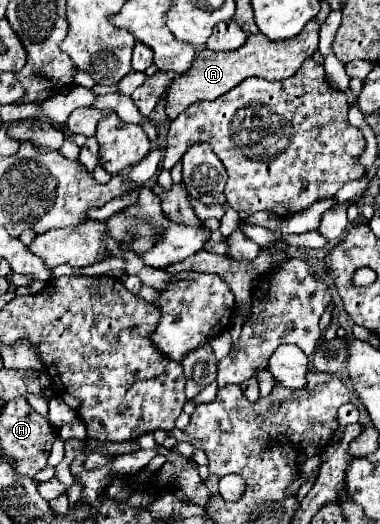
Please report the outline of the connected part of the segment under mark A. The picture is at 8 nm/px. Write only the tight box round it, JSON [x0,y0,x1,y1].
[165,21,319,119]

